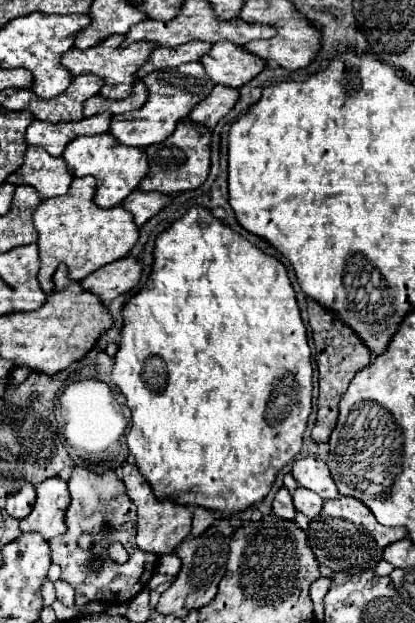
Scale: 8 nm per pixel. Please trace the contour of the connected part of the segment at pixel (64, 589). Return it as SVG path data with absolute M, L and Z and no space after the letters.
M55 581L55 589L57 589L57 599L59 599L63 605L71 607L71 605L73 605L73 591L71 591L71 585L65 583L65 581Z

